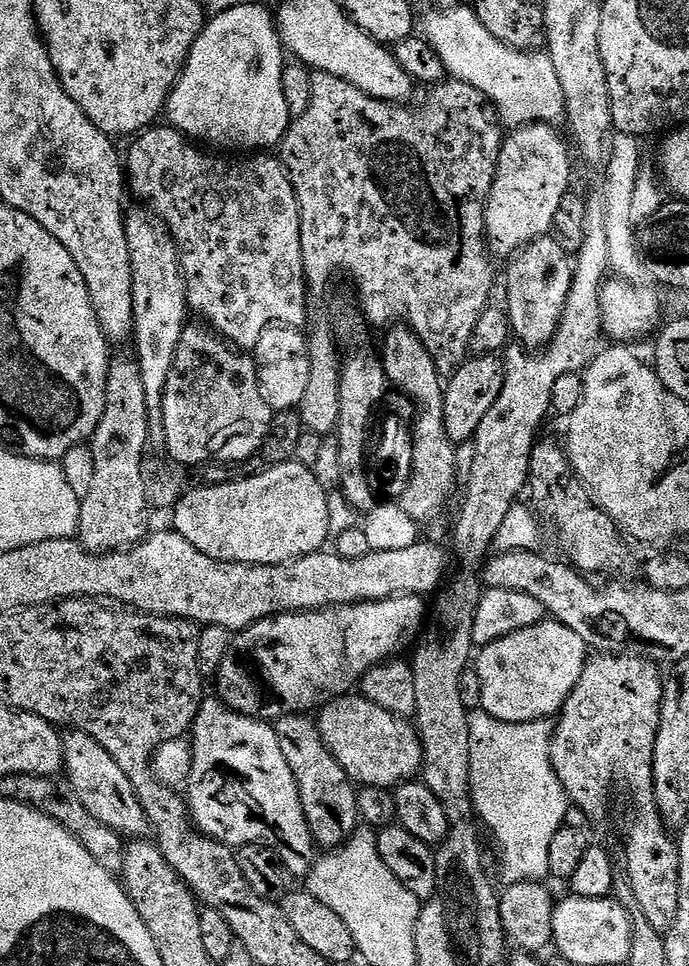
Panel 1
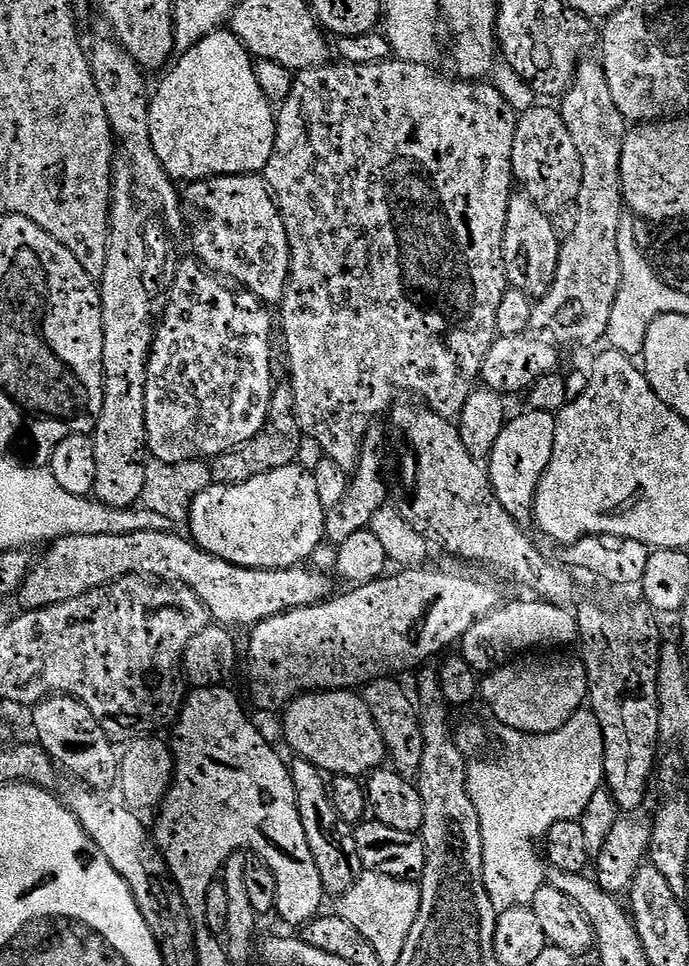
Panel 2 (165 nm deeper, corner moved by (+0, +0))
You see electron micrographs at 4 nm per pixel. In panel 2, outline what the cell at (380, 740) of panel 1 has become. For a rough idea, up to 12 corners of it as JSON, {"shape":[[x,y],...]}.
{"shape":[[352,690],[283,709],[295,755],[325,774],[367,777],[382,734]]}

